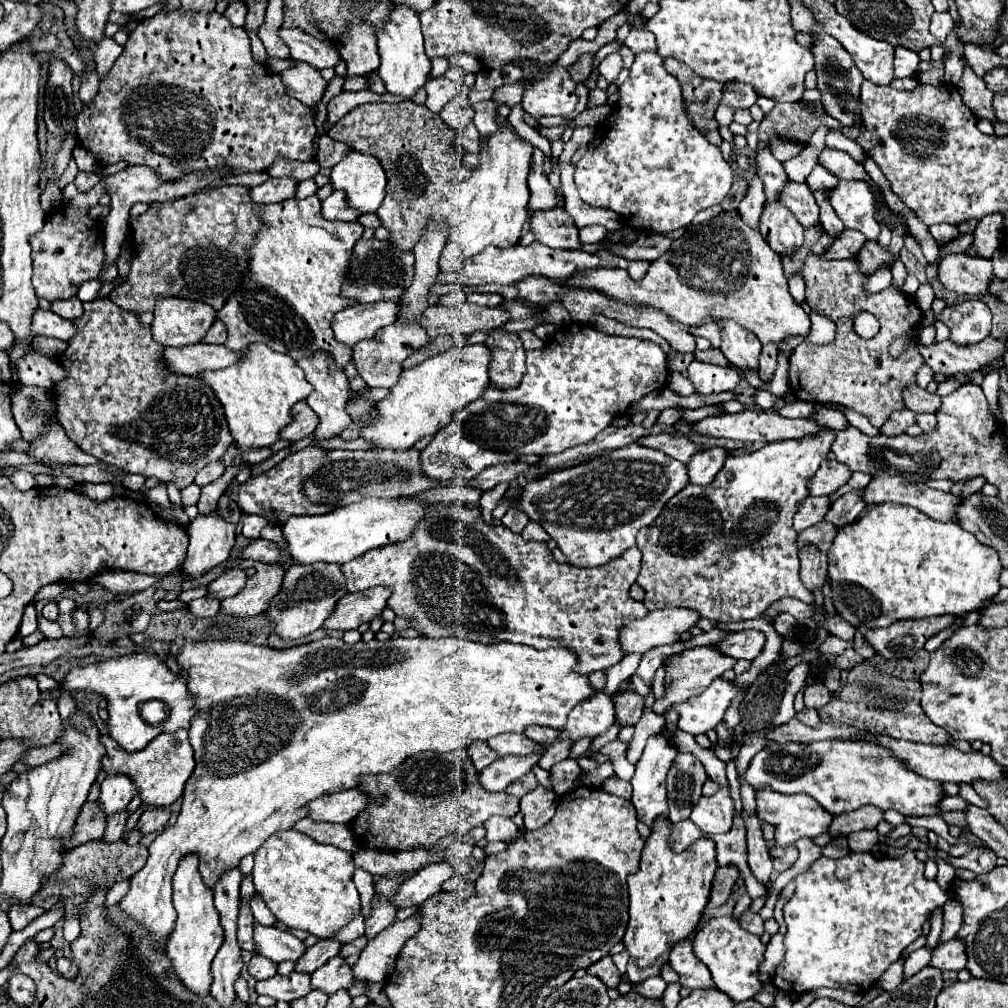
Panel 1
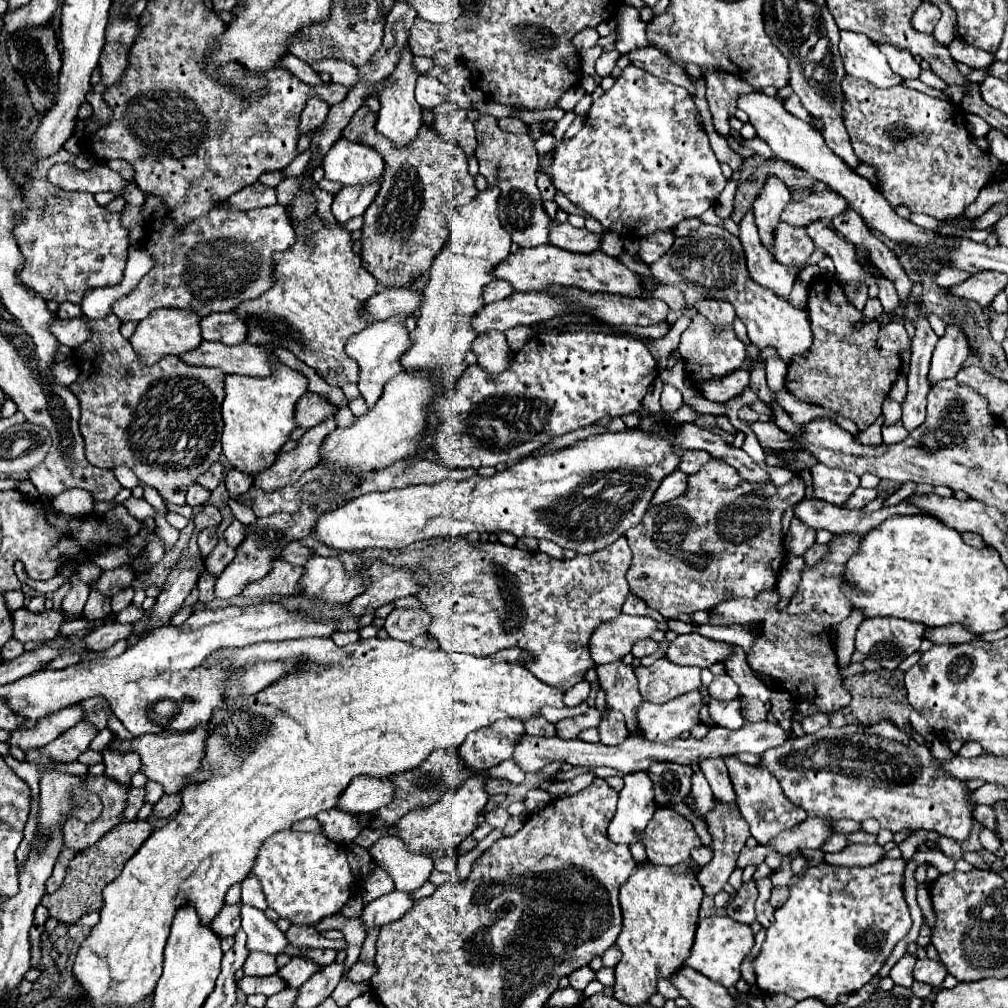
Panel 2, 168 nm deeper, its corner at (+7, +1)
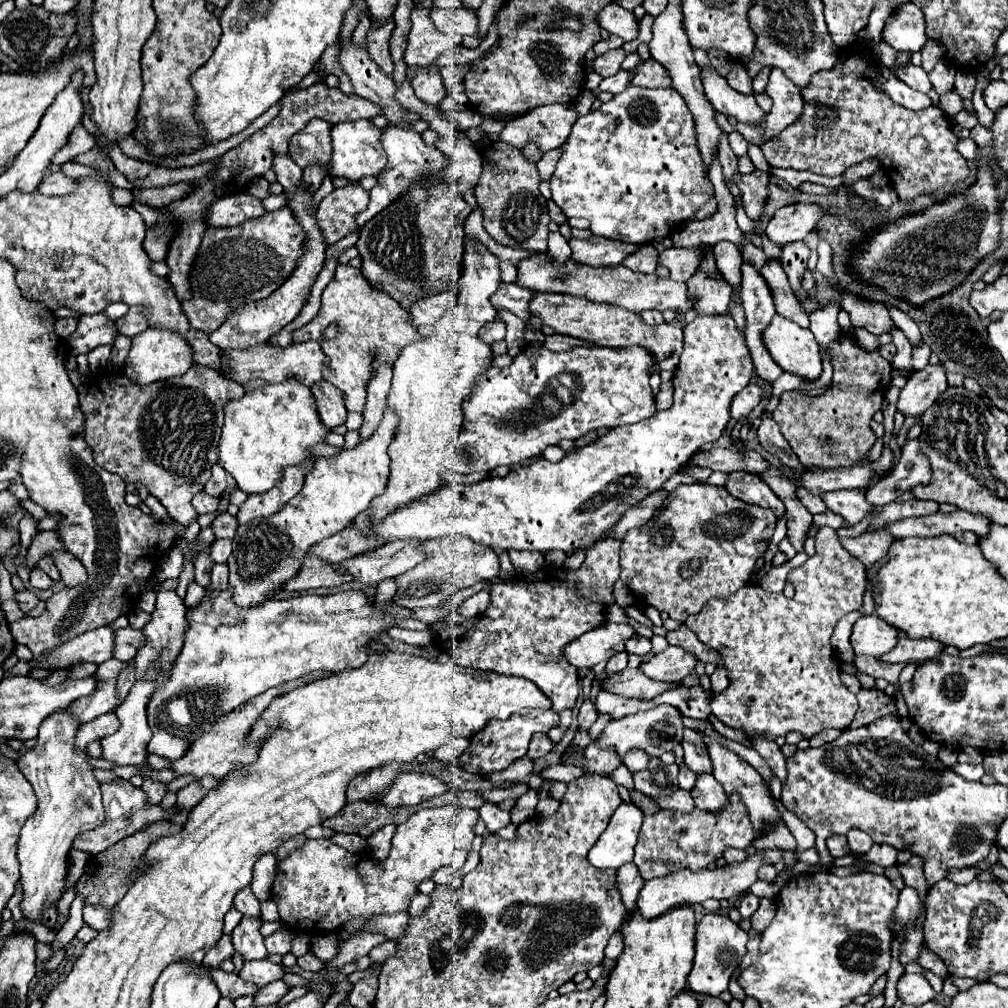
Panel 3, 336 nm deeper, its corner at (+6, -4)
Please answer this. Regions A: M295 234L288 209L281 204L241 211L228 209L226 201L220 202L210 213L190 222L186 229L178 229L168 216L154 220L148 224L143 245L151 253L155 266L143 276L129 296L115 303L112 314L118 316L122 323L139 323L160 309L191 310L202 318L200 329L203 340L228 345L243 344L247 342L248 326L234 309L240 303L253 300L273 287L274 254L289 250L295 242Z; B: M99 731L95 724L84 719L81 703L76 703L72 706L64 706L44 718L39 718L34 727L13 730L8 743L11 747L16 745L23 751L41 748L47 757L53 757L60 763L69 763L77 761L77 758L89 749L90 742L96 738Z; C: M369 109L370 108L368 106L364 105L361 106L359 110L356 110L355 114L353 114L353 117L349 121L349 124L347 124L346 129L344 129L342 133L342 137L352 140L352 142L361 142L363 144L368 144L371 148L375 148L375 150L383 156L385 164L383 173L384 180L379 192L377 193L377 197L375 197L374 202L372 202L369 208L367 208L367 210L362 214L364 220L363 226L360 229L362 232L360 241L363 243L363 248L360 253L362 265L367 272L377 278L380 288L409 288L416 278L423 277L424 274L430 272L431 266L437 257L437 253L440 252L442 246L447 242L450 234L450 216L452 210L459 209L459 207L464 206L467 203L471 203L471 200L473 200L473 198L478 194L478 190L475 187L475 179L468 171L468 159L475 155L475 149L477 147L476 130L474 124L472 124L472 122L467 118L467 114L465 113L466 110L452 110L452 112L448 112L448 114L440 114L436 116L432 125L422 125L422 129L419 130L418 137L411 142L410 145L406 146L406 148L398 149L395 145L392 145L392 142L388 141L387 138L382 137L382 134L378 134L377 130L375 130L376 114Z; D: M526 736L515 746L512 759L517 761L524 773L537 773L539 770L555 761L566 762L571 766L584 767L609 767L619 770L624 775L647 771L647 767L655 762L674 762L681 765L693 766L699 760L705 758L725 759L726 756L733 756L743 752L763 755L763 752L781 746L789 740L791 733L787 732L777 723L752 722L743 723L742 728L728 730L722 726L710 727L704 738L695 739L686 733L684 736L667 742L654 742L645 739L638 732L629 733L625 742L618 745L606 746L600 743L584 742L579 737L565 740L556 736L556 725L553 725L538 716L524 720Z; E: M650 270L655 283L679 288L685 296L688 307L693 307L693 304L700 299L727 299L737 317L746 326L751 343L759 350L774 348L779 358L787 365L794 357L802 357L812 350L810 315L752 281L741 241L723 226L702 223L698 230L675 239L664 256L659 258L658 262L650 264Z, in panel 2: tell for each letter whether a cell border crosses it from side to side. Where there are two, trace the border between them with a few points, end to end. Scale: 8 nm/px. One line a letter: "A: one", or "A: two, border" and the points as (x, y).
A: two, border (233, 310), (209, 313), (202, 319)
B: two, border (84, 719), (66, 729), (41, 748)
C: two, border (432, 125), (431, 127), (442, 139), (453, 141), (466, 155), (467, 159)
D: two, border (526, 735), (541, 736), (555, 736)
E: one

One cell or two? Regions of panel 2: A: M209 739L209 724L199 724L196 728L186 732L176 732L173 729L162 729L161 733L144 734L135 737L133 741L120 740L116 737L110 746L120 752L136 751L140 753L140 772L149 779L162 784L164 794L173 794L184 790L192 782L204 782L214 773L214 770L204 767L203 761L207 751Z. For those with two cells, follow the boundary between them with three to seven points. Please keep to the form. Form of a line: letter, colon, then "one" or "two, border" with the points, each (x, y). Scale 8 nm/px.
A: one

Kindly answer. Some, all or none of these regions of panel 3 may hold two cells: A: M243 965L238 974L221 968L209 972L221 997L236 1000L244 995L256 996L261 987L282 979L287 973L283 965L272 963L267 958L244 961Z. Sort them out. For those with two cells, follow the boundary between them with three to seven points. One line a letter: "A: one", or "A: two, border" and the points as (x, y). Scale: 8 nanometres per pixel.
A: two, border (236, 974), (245, 981), (249, 981), (260, 988)

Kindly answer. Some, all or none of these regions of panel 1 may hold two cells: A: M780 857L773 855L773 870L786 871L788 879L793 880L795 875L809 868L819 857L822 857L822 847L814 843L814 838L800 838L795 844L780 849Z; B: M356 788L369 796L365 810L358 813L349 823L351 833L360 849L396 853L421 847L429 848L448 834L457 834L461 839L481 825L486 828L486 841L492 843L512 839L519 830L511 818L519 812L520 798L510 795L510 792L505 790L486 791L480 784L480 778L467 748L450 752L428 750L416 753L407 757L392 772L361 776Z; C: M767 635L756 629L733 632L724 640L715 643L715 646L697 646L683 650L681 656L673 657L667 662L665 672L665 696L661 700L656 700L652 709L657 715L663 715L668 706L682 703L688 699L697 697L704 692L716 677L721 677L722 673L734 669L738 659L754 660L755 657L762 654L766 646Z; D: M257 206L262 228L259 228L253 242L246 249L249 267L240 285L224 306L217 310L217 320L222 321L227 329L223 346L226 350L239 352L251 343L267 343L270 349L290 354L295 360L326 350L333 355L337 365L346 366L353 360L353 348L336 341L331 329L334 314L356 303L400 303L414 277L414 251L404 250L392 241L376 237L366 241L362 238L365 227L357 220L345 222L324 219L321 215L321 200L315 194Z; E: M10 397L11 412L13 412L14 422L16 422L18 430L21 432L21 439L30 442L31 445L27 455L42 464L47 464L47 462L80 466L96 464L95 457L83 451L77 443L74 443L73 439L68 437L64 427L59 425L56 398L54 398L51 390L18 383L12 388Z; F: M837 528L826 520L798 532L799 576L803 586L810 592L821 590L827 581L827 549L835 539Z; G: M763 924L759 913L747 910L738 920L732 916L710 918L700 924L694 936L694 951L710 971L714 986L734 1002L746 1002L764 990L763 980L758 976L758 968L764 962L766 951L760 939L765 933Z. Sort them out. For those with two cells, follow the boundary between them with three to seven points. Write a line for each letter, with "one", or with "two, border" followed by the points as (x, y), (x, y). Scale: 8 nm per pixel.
A: two, border (795, 844), (798, 856), (786, 871)
B: two, border (510, 818), (494, 815), (482, 825)
C: two, border (715, 646), (718, 646), (736, 660)
D: two, border (361, 238), (351, 248), (348, 268), (339, 291), (341, 296), (356, 302)
E: two, border (58, 424), (53, 423), (45, 434), (30, 442)
F: two, border (799, 550), (808, 545), (813, 545), (818, 550), (826, 552)
G: two, border (738, 920), (739, 925), (743, 929), (759, 936)

